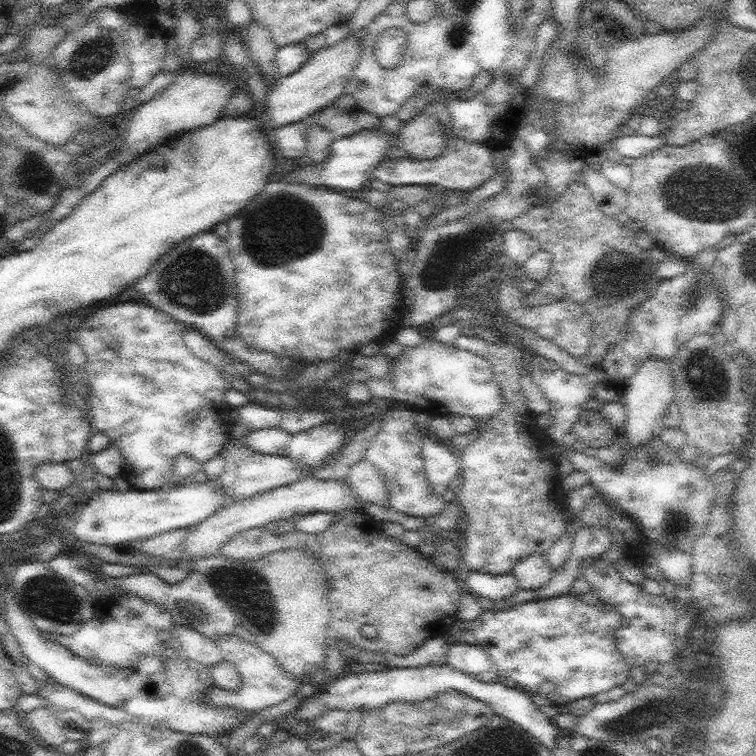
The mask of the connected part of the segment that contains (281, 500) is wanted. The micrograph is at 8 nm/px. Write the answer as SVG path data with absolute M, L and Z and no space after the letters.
M306 478L294 485L280 486L280 488L256 494L253 498L244 501L228 502L222 509L212 514L212 517L190 528L188 537L184 539L184 552L191 559L210 558L218 555L232 538L236 538L239 532L258 528L280 520L291 519L294 515L308 515L316 512L342 513L342 511L364 510L363 505L352 492L348 482L338 480L318 480L318 478Z

